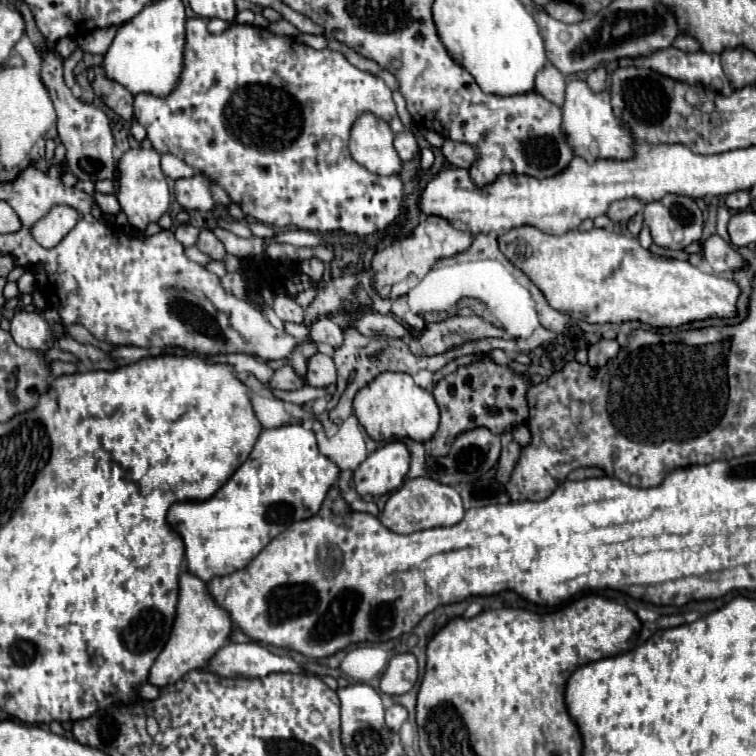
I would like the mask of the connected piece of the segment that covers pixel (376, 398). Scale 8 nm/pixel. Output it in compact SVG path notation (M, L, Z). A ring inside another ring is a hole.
M385 372L363 386L353 400L353 414L365 426L367 434L377 442L389 442L395 438L413 438L427 442L439 426L439 408L431 392L419 388L409 374Z

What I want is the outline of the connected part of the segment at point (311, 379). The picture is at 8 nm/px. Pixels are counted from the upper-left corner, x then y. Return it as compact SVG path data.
M321 352L313 354L307 362L307 384L313 388L325 388L335 384L335 364L331 356L325 356Z

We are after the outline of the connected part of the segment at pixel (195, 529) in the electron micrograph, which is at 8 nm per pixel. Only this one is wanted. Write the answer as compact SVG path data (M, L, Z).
M287 424L271 430L263 430L255 442L249 458L237 468L237 472L213 494L201 502L175 502L169 510L169 524L181 534L185 542L187 570L201 580L209 582L215 574L231 574L245 568L277 534L297 520L311 518L319 512L329 488L339 476L337 464L325 458L317 450L313 430L305 430L301 424Z

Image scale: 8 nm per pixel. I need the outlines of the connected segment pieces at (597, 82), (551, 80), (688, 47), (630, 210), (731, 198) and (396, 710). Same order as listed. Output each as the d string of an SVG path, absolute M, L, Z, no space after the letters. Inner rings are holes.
M599 66L597 70L593 70L587 78L587 84L595 90L595 92L601 92L607 84L607 68L605 66Z
M545 66L539 74L537 74L537 92L541 96L545 96L549 102L557 104L557 106L563 106L563 100L565 100L565 76L555 68L555 66Z
M685 34L685 36L679 36L673 46L679 48L679 50L685 50L685 52L697 52L697 50L701 48L701 44L697 42L697 38L687 36L687 34Z
M627 198L627 200L619 200L613 202L607 210L607 216L611 222L627 222L633 214L637 214L641 210L641 202L635 198Z
M737 192L737 194L729 194L725 196L725 204L731 210L745 210L749 206L749 192Z
M391 706L391 708L387 708L385 710L385 724L389 726L389 730L393 730L393 732L399 732L399 728L401 728L401 724L405 722L405 718L407 718L407 710L403 708L403 706Z

